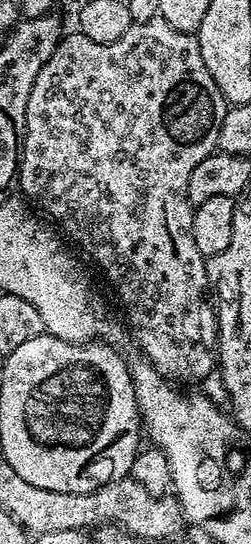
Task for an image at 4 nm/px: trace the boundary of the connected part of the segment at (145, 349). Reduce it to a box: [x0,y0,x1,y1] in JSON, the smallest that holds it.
[16,16,228,383]

